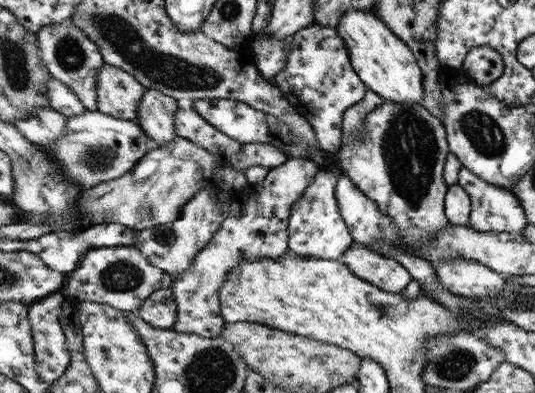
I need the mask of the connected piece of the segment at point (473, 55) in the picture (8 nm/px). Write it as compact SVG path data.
M488 45L475 46L467 54L460 70L477 85L486 88L504 74L504 59L494 47Z

